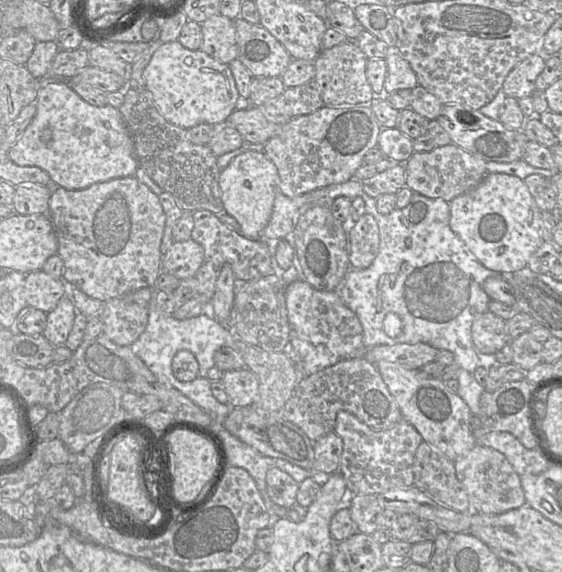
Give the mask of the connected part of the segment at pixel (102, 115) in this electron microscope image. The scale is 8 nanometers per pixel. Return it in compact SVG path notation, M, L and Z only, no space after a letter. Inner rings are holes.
M42 80L43 84L41 89L38 92L38 96L36 98L36 114L32 119L31 123L24 130L21 137L18 141L13 145L13 147L8 151L9 158L19 166L36 166L46 171L51 180L58 185L59 187L63 187L68 190L81 190L88 188L89 186L96 184L107 182L117 178L125 178L135 176L138 162L134 154L134 146L130 134L127 130L123 117L118 109L112 107L111 105L105 105L103 107L93 106L86 101L84 101L70 86L67 80ZM49 128L52 131L52 139L49 142L43 142L41 140L41 132L42 130Z

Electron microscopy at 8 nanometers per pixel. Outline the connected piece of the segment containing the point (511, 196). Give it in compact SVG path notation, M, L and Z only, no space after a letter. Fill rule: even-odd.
M488 173L474 188L450 204L450 227L472 254L498 273L525 272L532 255L542 244L542 211L525 180L504 173Z

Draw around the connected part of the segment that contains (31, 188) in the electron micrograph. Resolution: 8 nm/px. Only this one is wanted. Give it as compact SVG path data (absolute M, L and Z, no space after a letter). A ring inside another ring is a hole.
M41 184L15 187L12 207L19 215L47 214L51 197L50 189Z

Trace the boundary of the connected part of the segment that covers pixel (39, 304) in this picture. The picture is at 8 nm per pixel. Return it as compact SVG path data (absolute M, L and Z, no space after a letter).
M43 270L26 274L25 300L28 306L48 313L66 295L67 285L62 278L54 278Z

